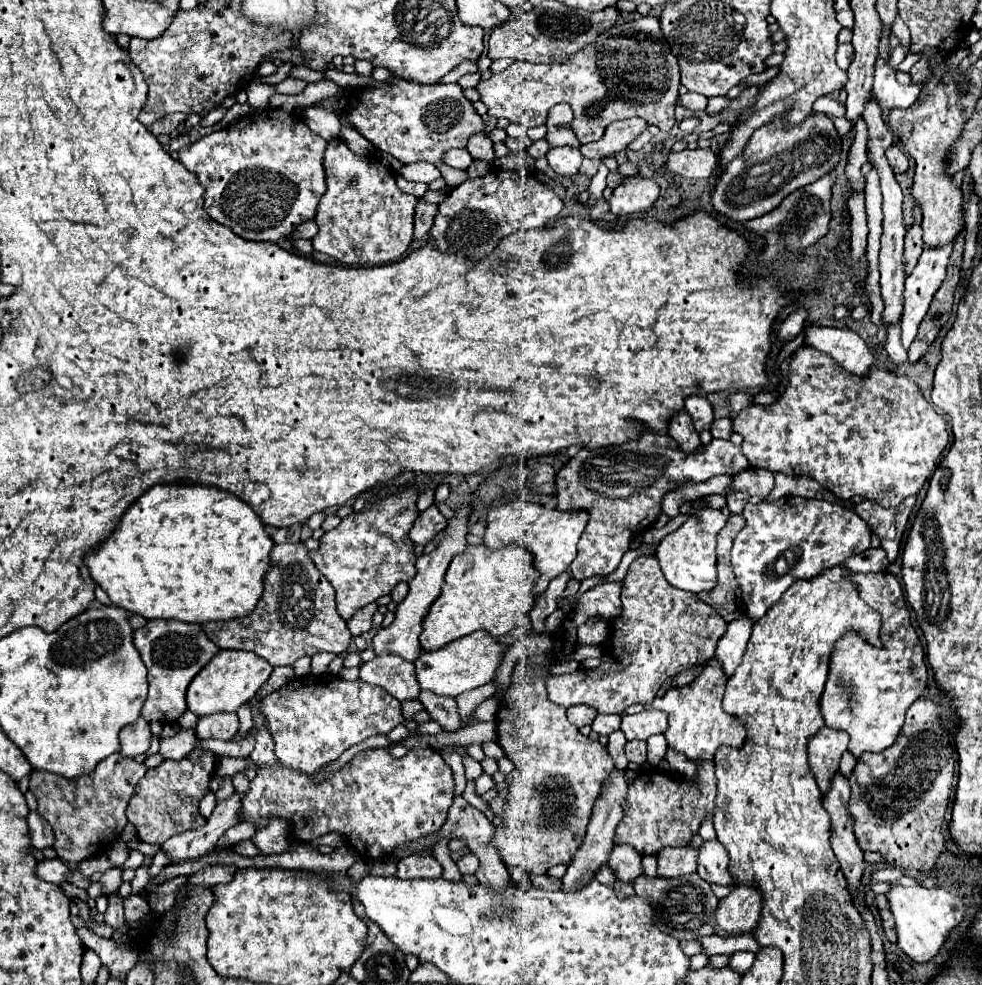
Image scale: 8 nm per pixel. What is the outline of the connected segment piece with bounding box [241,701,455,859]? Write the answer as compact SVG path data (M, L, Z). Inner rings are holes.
M259 701L255 703L253 723L255 723L255 739L257 745L251 753L251 761L259 767L255 779L249 783L249 791L243 797L241 817L247 823L253 823L257 829L265 829L269 819L279 817L291 823L293 837L299 841L313 841L327 833L341 833L347 843L359 853L363 859L379 859L383 855L391 855L397 849L407 847L415 839L423 839L427 835L435 835L443 823L447 821L447 811L453 803L453 771L443 761L439 751L435 749L409 749L405 757L395 759L385 749L367 749L357 753L347 765L329 773L323 781L317 781L313 775L297 773L295 769L285 769L273 753L273 739L265 733L265 721L259 713Z

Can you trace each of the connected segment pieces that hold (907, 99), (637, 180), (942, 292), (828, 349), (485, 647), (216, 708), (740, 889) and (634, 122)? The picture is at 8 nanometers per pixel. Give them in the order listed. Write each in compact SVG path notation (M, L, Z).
M881 27L881 53L877 55L877 65L875 65L875 79L873 79L873 93L879 101L879 107L883 111L891 111L895 107L909 107L917 101L921 93L921 85L901 85L895 79L895 69L889 65L891 57L891 47L889 47L889 35L891 29Z
M627 177L613 189L609 199L611 211L615 215L639 215L649 211L659 197L659 185L653 179L645 177Z
M961 231L955 239L955 249L953 255L949 259L949 267L947 267L947 277L941 283L939 291L935 293L931 307L925 315L925 319L919 325L919 333L915 337L915 341L909 347L909 363L919 361L931 347L931 343L935 341L939 329L945 325L945 321L951 317L951 309L953 309L953 297L955 297L955 287L959 283L959 273L961 273L961 257L963 257L963 237L965 233Z
M805 327L805 343L831 355L843 369L855 375L869 375L875 357L867 343L847 327Z
M475 631L467 637L461 637L449 645L445 645L443 649L419 655L419 659L415 661L417 681L419 681L421 689L433 691L437 695L457 697L465 691L491 683L495 679L495 673L497 673L507 649L509 649L509 645L501 645L495 637L489 637L489 633Z
M219 651L187 689L187 709L197 717L237 711L269 679L273 667L249 651Z
M735 885L717 907L717 935L737 935L751 931L761 915L761 893L751 885Z
M637 117L615 121L605 129L605 135L599 141L581 145L579 151L583 153L583 157L603 159L607 155L615 155L621 149L625 149L645 129L647 129L647 123L643 119L637 119Z

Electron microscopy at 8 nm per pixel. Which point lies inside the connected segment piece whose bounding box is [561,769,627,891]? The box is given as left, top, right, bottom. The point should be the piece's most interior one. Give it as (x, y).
(598, 843)

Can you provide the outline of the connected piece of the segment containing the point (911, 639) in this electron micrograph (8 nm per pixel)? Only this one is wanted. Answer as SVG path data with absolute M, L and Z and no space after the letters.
M879 571L855 573L853 581L859 585L859 597L883 617L883 647L875 649L855 633L845 633L841 641L837 641L821 699L821 713L829 729L849 735L847 749L859 759L863 753L881 753L895 743L905 721L905 711L927 687L927 665L923 647L909 619L909 607L899 579L887 571Z

